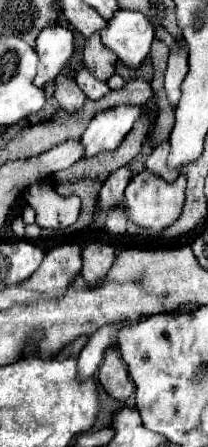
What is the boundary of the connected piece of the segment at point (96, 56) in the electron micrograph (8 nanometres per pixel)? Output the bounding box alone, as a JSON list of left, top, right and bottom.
[85,32,117,80]

